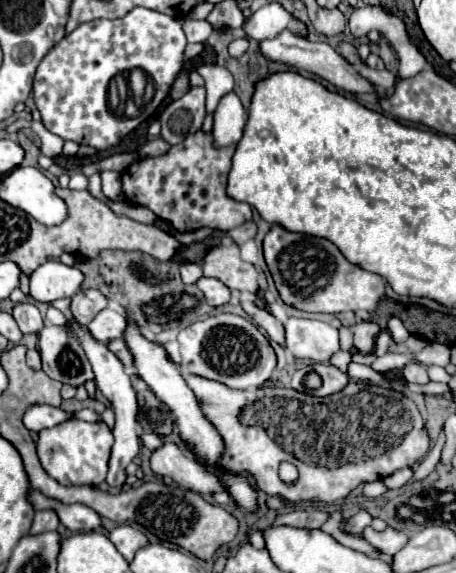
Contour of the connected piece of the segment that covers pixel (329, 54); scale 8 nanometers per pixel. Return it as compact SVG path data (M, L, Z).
M284 29L278 37L274 39L266 39L260 43L260 51L266 59L270 61L282 61L288 65L294 65L296 69L306 69L312 71L316 75L320 75L322 79L334 83L336 87L350 91L350 93L374 93L374 83L370 83L366 77L362 77L340 53L336 53L328 43L312 43L308 39L302 39L298 35L294 35L292 31Z

